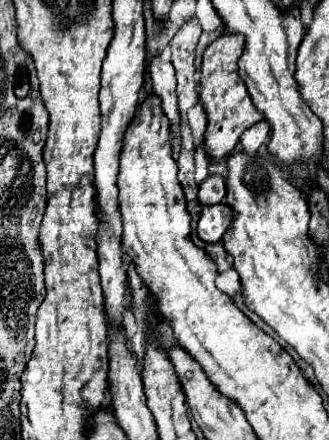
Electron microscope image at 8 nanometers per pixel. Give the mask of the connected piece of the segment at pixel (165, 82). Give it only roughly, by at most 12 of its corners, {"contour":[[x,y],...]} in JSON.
{"contour":[[153,55],[149,75],[163,101],[171,129],[179,131],[175,71],[171,61]]}

